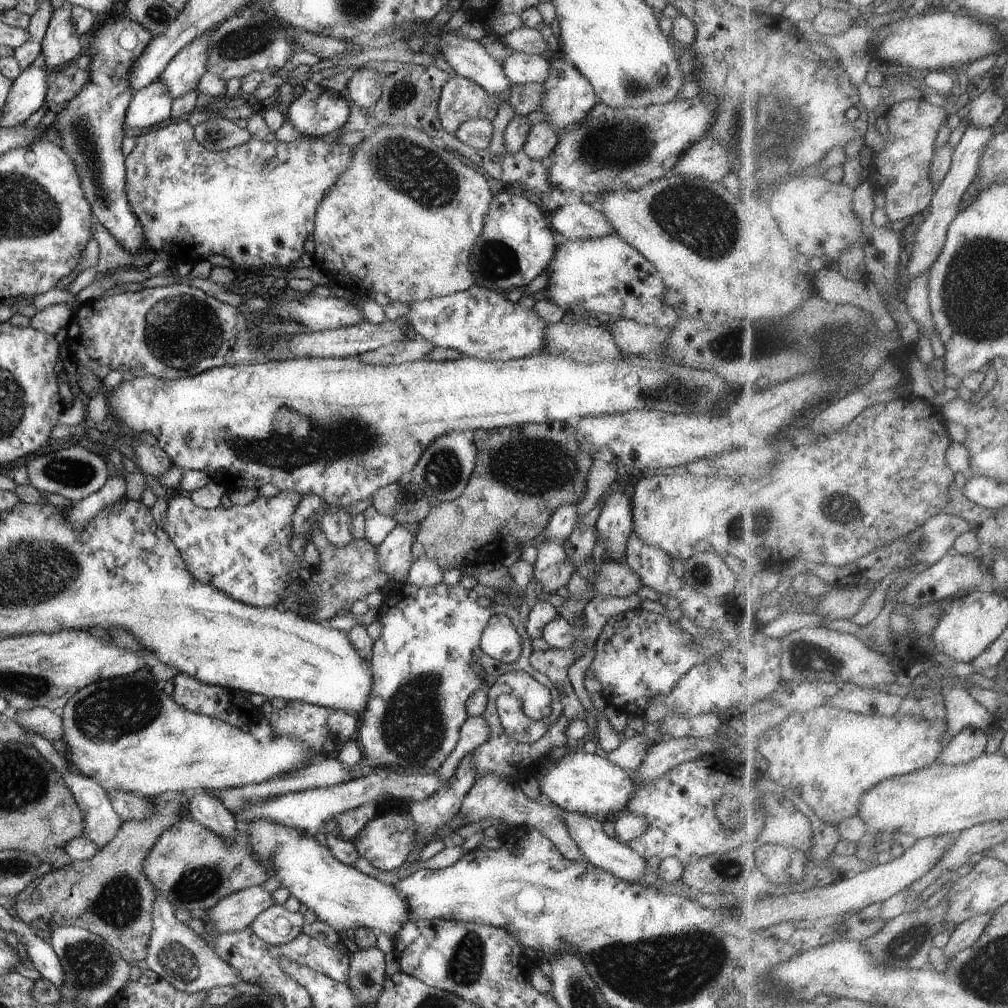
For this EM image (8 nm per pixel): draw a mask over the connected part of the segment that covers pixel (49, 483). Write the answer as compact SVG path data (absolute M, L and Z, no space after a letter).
M78 443L71 444L64 450L56 450L43 456L34 456L25 464L30 485L40 492L59 494L74 504L94 494L104 487L106 480L112 475L111 467L104 457L96 452L82 448Z

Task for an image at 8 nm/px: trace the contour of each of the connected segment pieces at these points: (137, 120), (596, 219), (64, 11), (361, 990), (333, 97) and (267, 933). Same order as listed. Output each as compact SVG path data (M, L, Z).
M160 80L135 92L125 115L129 132L141 133L171 120L173 99L168 86Z
M566 202L550 216L550 226L560 233L564 240L594 240L602 236L612 236L612 228L606 216L583 202Z
M65 2L55 10L47 32L39 37L37 48L42 48L49 70L73 64L81 56L82 45L72 20L72 8L72 4Z
M360 948L358 952L350 954L350 978L348 986L356 996L370 1004L375 1002L382 993L385 974L385 954L373 948Z
M319 89L304 92L290 104L285 115L299 134L318 138L342 128L350 118L349 110L343 96Z
M274 905L260 913L250 927L263 942L284 945L301 934L305 924L302 916L300 912L289 912L283 905Z

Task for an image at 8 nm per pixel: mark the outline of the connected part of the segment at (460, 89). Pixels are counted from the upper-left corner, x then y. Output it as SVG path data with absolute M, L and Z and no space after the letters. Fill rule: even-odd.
M454 74L442 86L437 114L443 130L453 135L466 120L484 118L493 121L497 106L498 103L484 88Z

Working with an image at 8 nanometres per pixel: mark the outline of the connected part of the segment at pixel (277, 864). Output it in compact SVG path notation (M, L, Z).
M264 819L254 820L253 824L239 822L237 834L246 834L250 848L262 858L262 862L268 864L270 860L273 876L280 880L280 884L288 888L292 897L312 910L320 922L332 926L336 933L349 928L368 928L394 936L409 921L408 900L404 900L395 885L380 882L355 867L341 864L330 854L327 846L318 844L315 837L304 836L294 828Z

